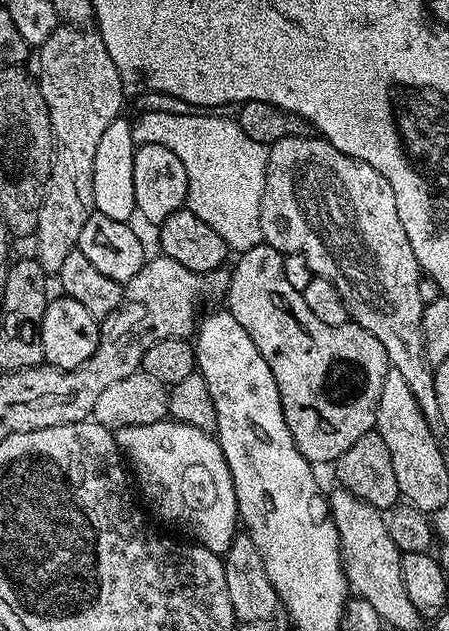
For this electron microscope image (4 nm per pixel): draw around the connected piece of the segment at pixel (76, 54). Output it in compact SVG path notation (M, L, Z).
M59 24L52 32L52 36L48 36L48 40L44 40L42 46L37 47L36 54L38 54L38 70L36 74L36 81L40 92L44 96L44 104L48 104L48 116L52 124L52 136L54 137L54 163L50 169L48 176L48 184L46 191L42 197L42 203L38 209L38 256L37 260L42 266L47 276L57 275L60 264L64 264L64 259L68 257L68 252L72 252L77 247L80 240L80 231L84 228L84 223L88 220L88 216L96 213L94 209L94 201L92 200L92 168L96 164L96 148L100 145L100 136L104 136L111 124L123 113L122 111L122 94L124 95L124 87L120 80L120 72L116 72L116 64L112 64L112 56L108 56L108 48L104 48L104 40L97 32L90 28L83 28L73 24Z

